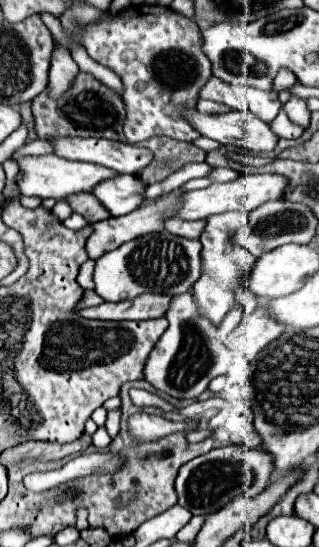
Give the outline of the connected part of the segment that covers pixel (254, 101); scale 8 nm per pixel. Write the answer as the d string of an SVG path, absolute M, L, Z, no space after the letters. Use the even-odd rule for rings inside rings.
M247 88L245 98L247 98L251 112L265 122L271 122L281 108L277 92L263 92L263 90L257 90L257 88Z

